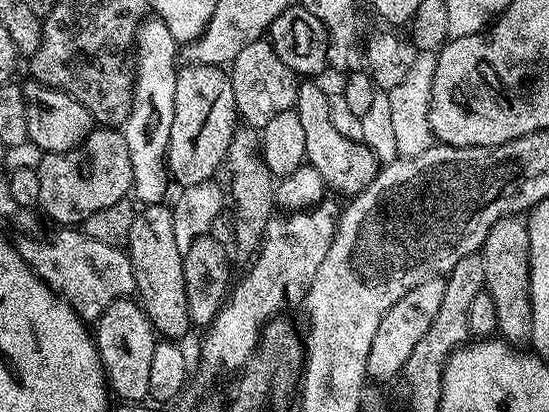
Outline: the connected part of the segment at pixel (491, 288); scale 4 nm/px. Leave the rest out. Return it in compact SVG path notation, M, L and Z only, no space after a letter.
M522 215L501 218L501 222L489 230L481 255L483 287L497 312L498 335L512 346L526 345L531 338L531 255L526 219Z

